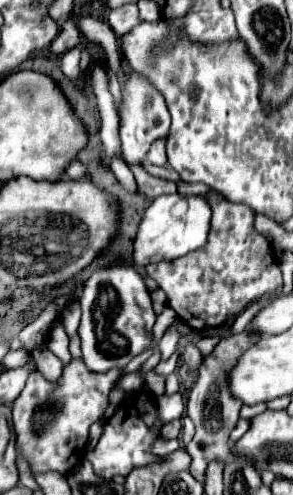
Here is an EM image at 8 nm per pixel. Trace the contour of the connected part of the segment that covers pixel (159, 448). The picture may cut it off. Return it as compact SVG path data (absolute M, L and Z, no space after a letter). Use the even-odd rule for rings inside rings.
M161 436L153 442L151 446L151 454L157 458L167 458L173 450L179 448L179 440L163 440Z

